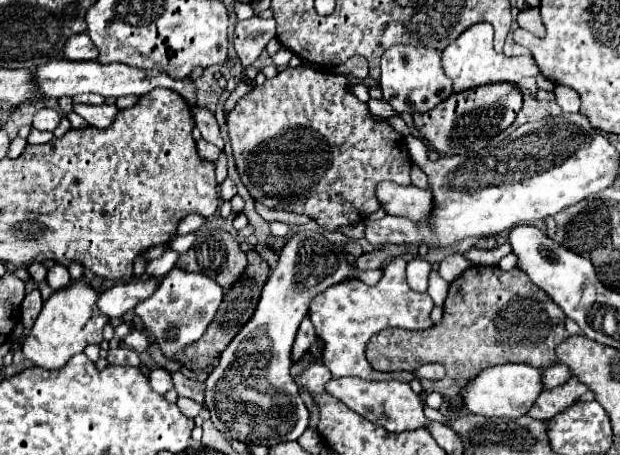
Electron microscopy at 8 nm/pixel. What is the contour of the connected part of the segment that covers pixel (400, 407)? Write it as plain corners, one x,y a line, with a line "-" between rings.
341,377
341,379
331,379
325,385
325,391
345,405
349,405
353,411
359,415
371,415
379,413
381,415
381,427
389,433
403,433
411,429
425,427
425,415
423,415
423,403
417,393
413,393
409,383
403,381
365,381
365,379
355,379
355,377

